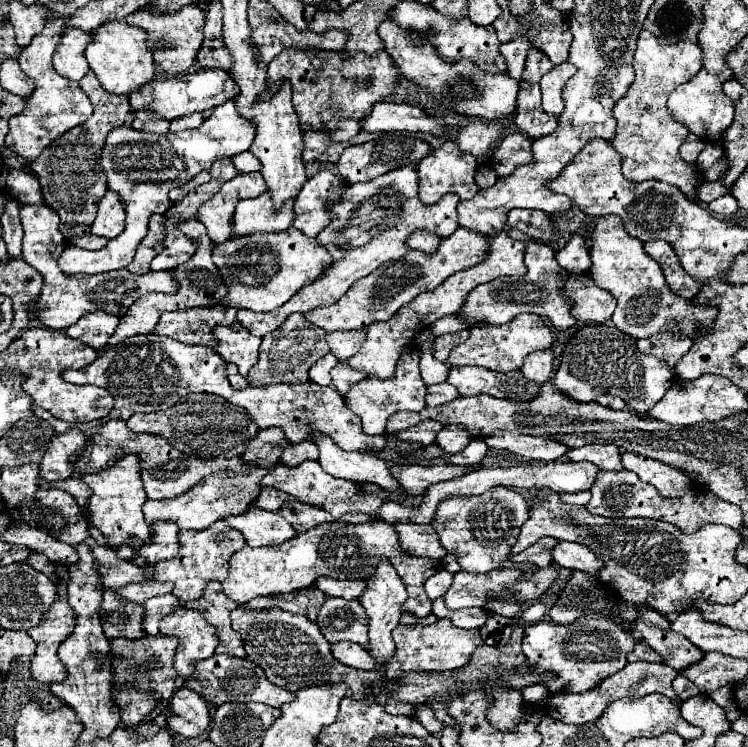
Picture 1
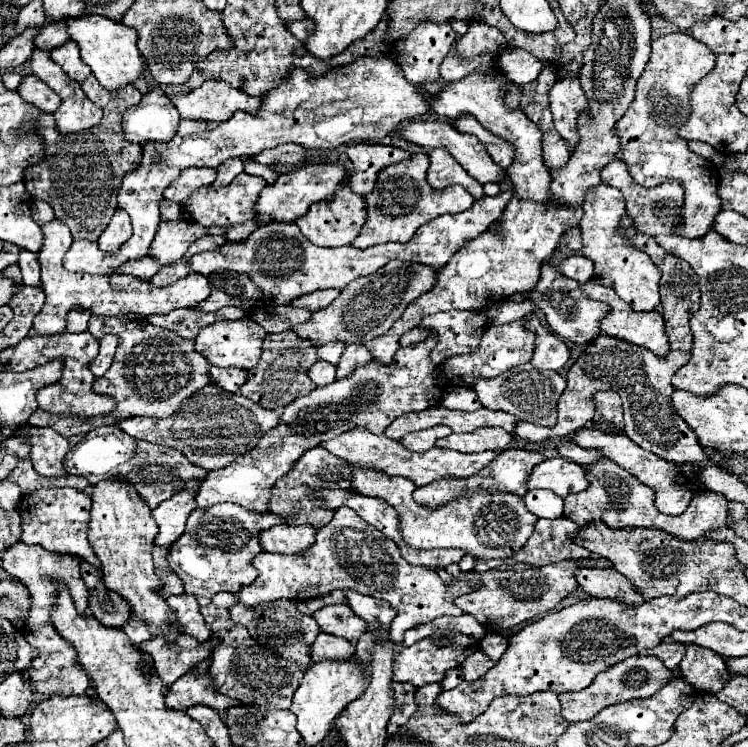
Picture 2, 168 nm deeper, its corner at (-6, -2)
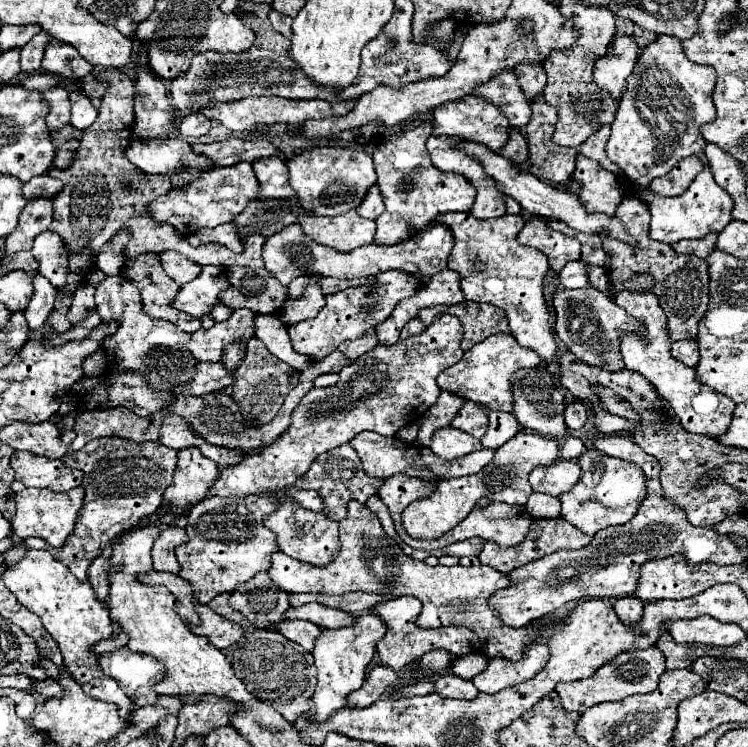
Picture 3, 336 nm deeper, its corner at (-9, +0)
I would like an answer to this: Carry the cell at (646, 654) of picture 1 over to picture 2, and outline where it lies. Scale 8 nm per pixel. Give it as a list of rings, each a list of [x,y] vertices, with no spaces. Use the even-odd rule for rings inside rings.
[[[660,642],[656,648],[652,648],[652,650],[642,650],[640,654],[642,654],[642,656],[652,654],[652,656],[660,658],[670,670],[676,670],[678,664],[680,664],[680,660],[682,660],[682,656],[684,656],[684,646],[678,644],[678,642],[668,642],[668,644],[666,644],[666,642]]]

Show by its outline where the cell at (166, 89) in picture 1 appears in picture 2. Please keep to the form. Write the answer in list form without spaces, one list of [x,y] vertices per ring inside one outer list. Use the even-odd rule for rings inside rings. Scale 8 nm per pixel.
[[[206,80],[202,86],[186,94],[172,94],[170,100],[178,108],[180,118],[214,122],[228,120],[236,110],[256,114],[262,104],[262,98],[246,96],[242,90],[236,90],[220,80]]]

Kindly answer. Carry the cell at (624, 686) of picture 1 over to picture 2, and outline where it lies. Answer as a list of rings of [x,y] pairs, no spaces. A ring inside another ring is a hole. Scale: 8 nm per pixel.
[[[634,656],[634,658],[626,658],[622,662],[618,662],[618,666],[606,670],[606,674],[600,674],[594,684],[586,690],[580,692],[570,692],[570,694],[560,694],[560,704],[562,704],[562,716],[566,722],[580,722],[580,720],[592,720],[600,710],[618,704],[618,702],[626,702],[632,698],[650,698],[652,694],[656,694],[662,686],[666,686],[666,682],[676,678],[676,670],[666,668],[658,658],[654,656]]]

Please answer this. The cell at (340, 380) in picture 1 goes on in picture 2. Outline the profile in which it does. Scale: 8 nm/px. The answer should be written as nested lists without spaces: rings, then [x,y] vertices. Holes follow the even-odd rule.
[[[348,344],[340,358],[340,364],[336,366],[336,378],[342,380],[342,378],[350,376],[356,368],[368,364],[370,360],[372,360],[370,352],[362,344]]]

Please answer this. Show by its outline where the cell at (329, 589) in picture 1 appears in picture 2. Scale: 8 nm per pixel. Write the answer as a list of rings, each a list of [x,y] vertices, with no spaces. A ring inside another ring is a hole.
[[[344,590],[346,592],[346,600],[350,604],[350,608],[362,618],[366,620],[368,624],[372,620],[378,620],[382,630],[388,630],[390,628],[390,622],[394,618],[394,610],[390,608],[388,602],[382,602],[378,598],[372,598],[372,596],[364,596],[364,594],[358,594],[354,590]]]

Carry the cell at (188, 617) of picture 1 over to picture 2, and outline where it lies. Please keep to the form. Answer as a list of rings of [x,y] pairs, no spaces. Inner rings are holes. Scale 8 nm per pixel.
[[[190,594],[170,596],[168,604],[176,616],[176,624],[178,624],[176,628],[182,634],[190,634],[198,642],[206,642],[210,638],[210,626],[204,622],[194,596],[190,596]]]

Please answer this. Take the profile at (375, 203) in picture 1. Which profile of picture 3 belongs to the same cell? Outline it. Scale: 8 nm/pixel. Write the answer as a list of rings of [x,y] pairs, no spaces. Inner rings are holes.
[[[423,124],[405,132],[389,132],[373,148],[375,172],[379,178],[377,184],[385,204],[383,214],[377,218],[377,244],[397,244],[407,236],[409,226],[421,230],[439,214],[465,212],[473,206],[475,186],[461,174],[439,172],[433,166],[425,148],[425,140],[431,132],[433,124]]]

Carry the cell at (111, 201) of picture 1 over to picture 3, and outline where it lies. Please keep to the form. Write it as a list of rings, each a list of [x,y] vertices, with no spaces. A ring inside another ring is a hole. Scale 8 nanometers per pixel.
[[[119,232],[103,250],[101,256],[97,256],[97,268],[105,274],[105,276],[115,276],[119,274],[121,266],[125,264],[125,256],[121,256],[125,244],[129,240],[129,232]]]

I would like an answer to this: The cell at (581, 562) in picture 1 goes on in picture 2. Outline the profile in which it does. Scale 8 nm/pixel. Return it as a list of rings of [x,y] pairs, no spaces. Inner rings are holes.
[[[578,566],[574,578],[580,588],[594,598],[614,598],[628,604],[642,604],[642,596],[636,590],[630,590],[626,578],[614,568],[596,568],[596,566]]]

